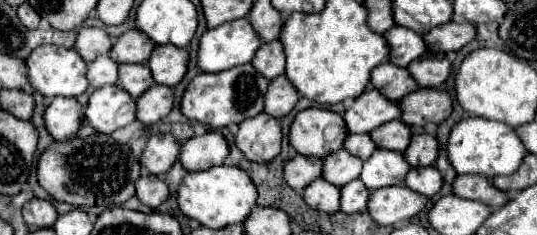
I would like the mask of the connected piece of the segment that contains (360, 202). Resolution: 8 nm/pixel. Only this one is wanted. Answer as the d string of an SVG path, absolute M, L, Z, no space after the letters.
M360 179L350 181L348 185L344 185L340 189L340 211L344 211L344 213L364 211L368 195L370 195L370 191L362 185Z

